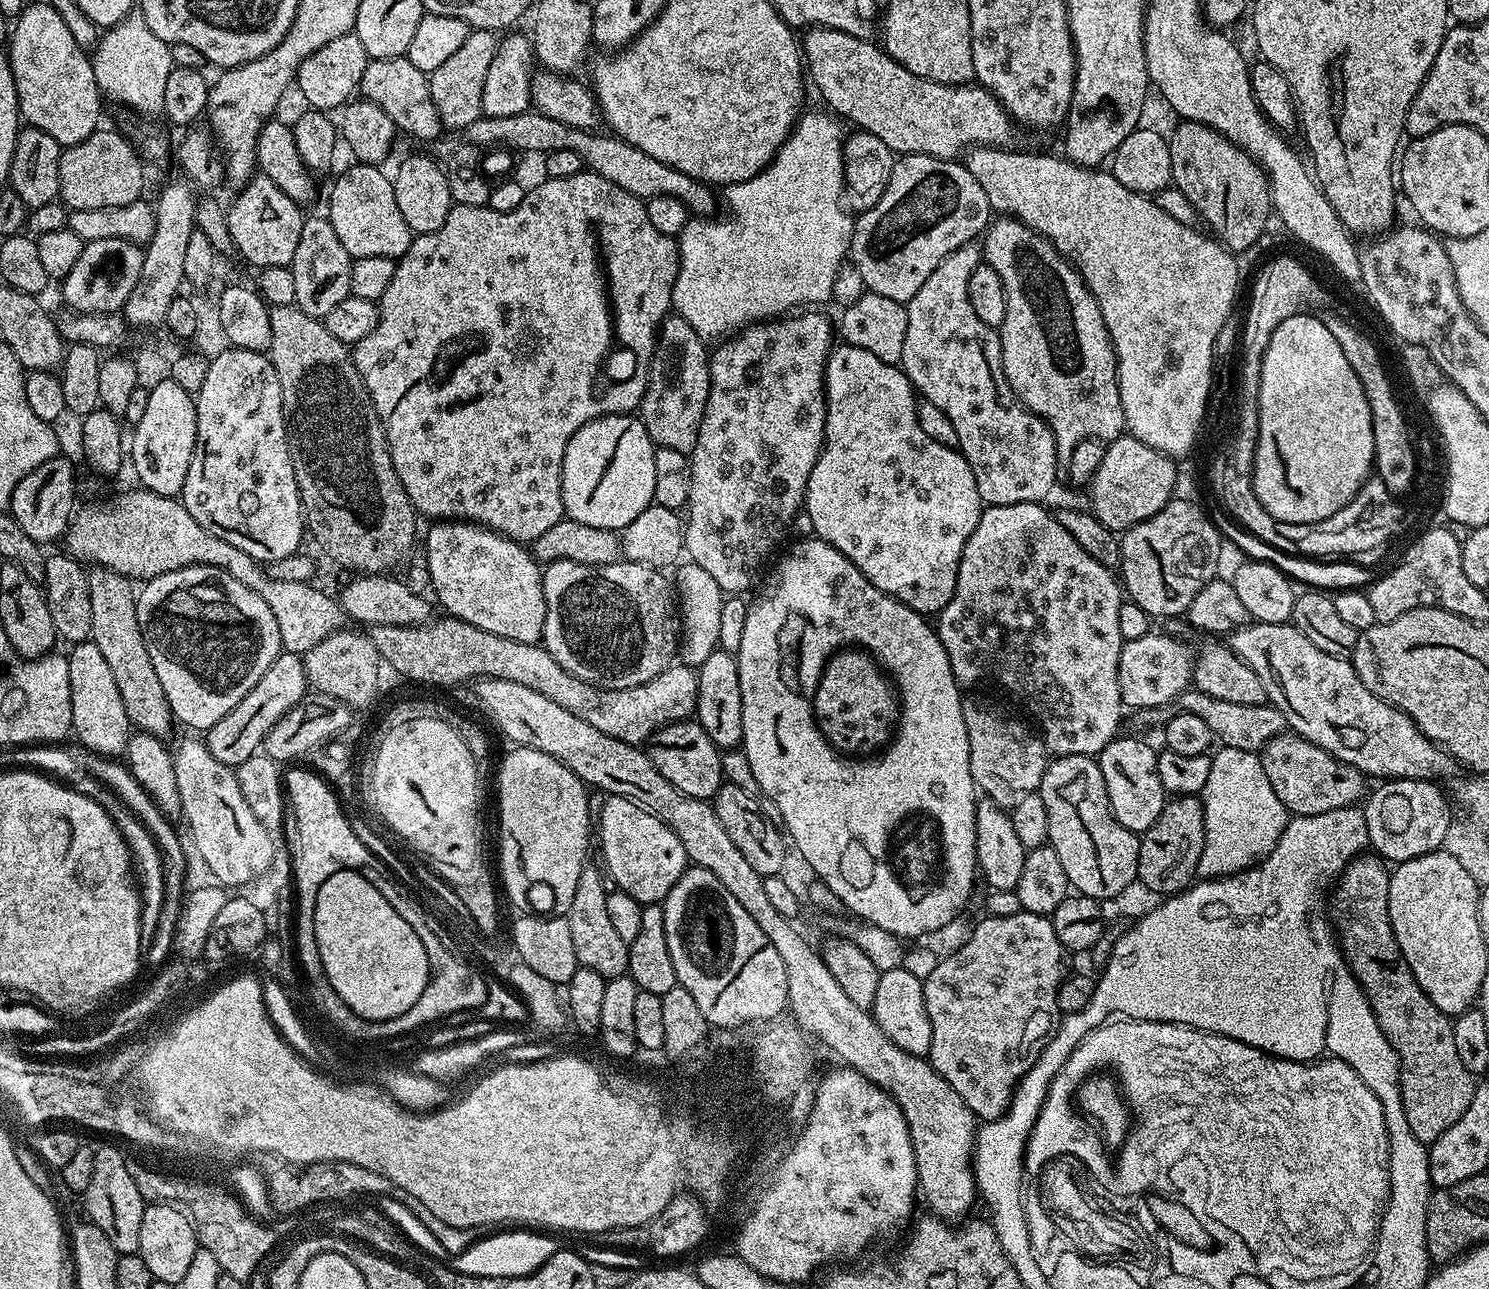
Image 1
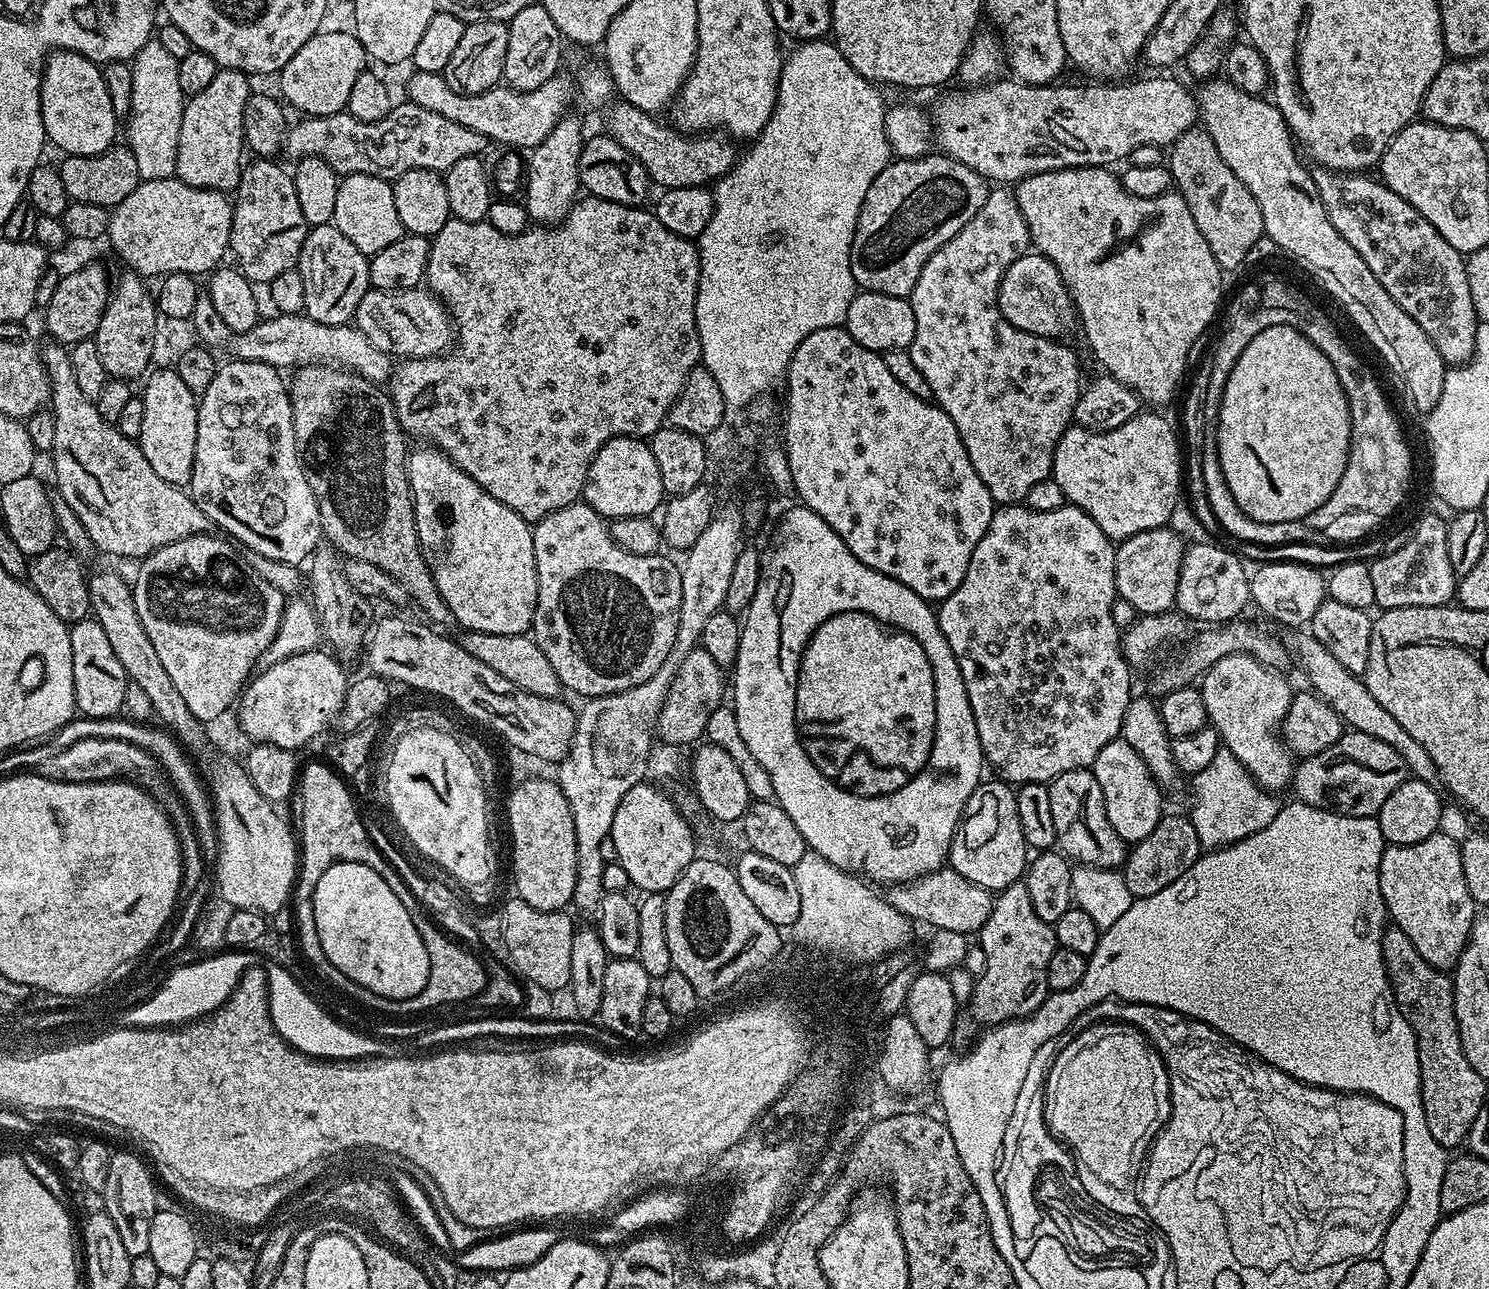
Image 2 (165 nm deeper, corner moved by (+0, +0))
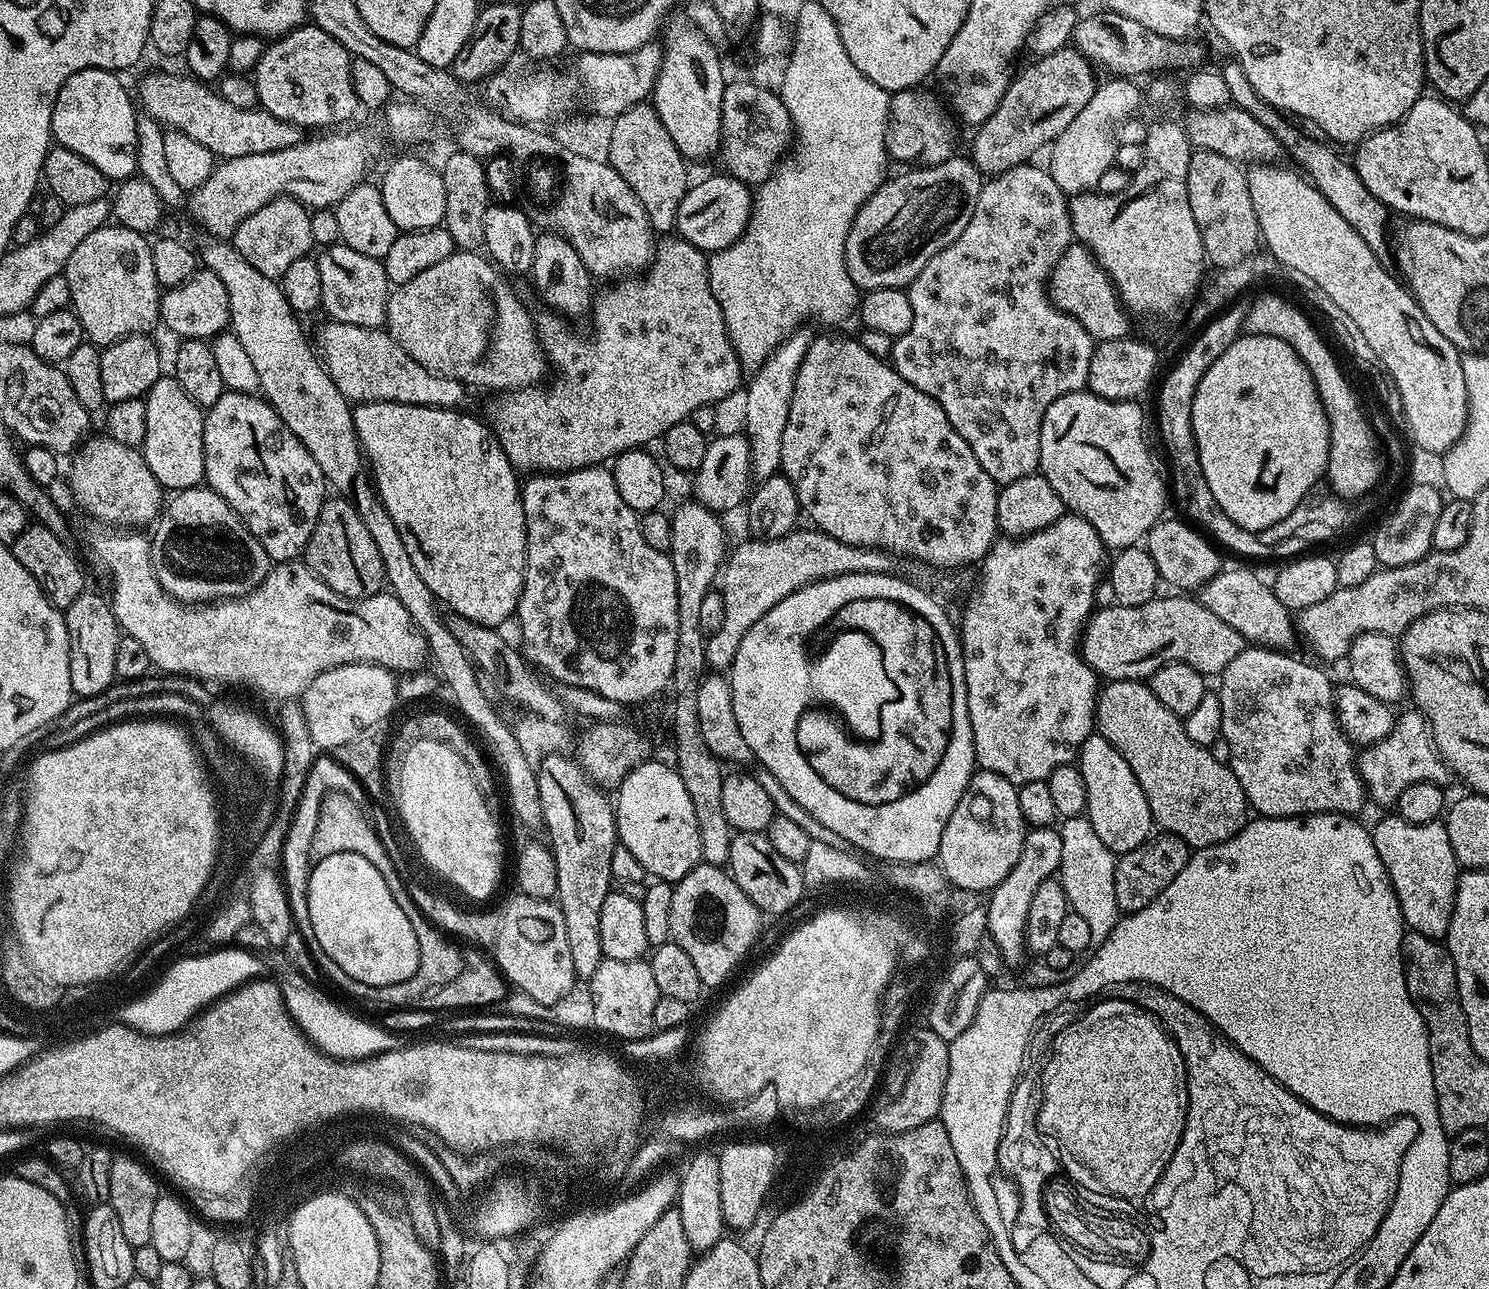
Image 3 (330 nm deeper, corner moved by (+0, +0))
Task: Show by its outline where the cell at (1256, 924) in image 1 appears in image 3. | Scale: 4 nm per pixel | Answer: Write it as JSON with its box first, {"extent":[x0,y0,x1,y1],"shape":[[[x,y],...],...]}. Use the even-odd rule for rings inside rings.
{"extent":[948,812,1434,1126],"shape":[[[1318,812],[1315,816],[1287,816],[1285,820],[1252,818],[1240,833],[1231,836],[1226,842],[1195,849],[1189,855],[1182,874],[1178,874],[1178,878],[1174,878],[1174,882],[1170,882],[1170,886],[1166,886],[1166,890],[1162,890],[1158,898],[1150,902],[1150,906],[1121,915],[1106,942],[1102,942],[1102,946],[1087,957],[1089,960],[1080,969],[1077,967],[1071,973],[1068,981],[1045,988],[989,987],[982,1002],[978,1002],[978,1014],[974,1014],[974,1022],[970,1022],[970,1026],[966,1026],[966,1030],[962,1030],[962,1034],[958,1034],[958,1038],[949,1043],[948,1053],[950,1060],[1026,1060],[1032,1034],[1044,1017],[1063,1009],[1063,1004],[1068,1004],[1071,1000],[1084,1000],[1087,996],[1099,997],[1100,991],[1109,984],[1141,980],[1143,984],[1156,984],[1166,990],[1169,996],[1177,996],[1184,1004],[1198,1010],[1221,1036],[1228,1037],[1285,1088],[1291,1086],[1292,1076],[1308,1076],[1308,1084],[1300,1084],[1300,1088],[1294,1089],[1292,1095],[1323,1116],[1349,1126],[1380,1126],[1401,1116],[1410,1116],[1417,1120],[1420,1117],[1420,1108],[1428,1108],[1428,1084],[1424,1084],[1424,1080],[1434,1080],[1434,1074],[1428,1045],[1428,1025],[1420,1012],[1419,1004],[1413,1000],[1404,977],[1405,935],[1404,916],[1400,912],[1400,903],[1396,900],[1396,891],[1392,889],[1392,882],[1388,878],[1388,869],[1380,861],[1371,831],[1367,827],[1364,829],[1356,818],[1334,812]]]}

